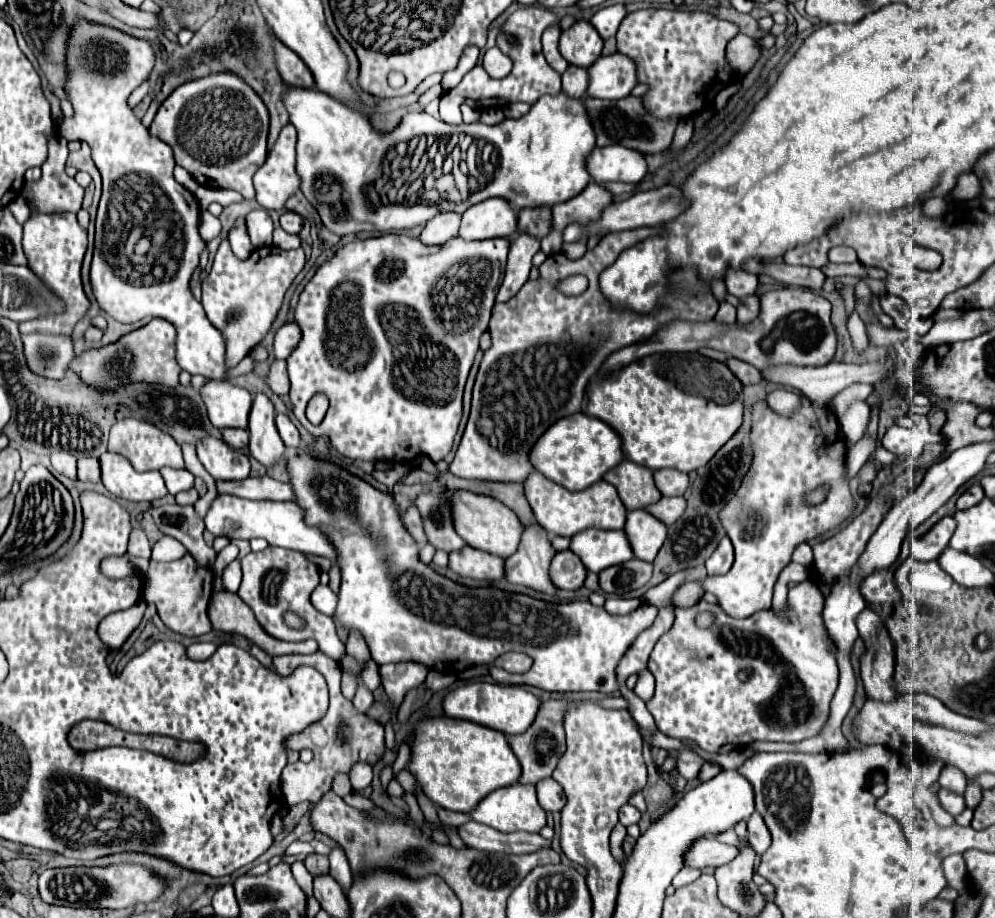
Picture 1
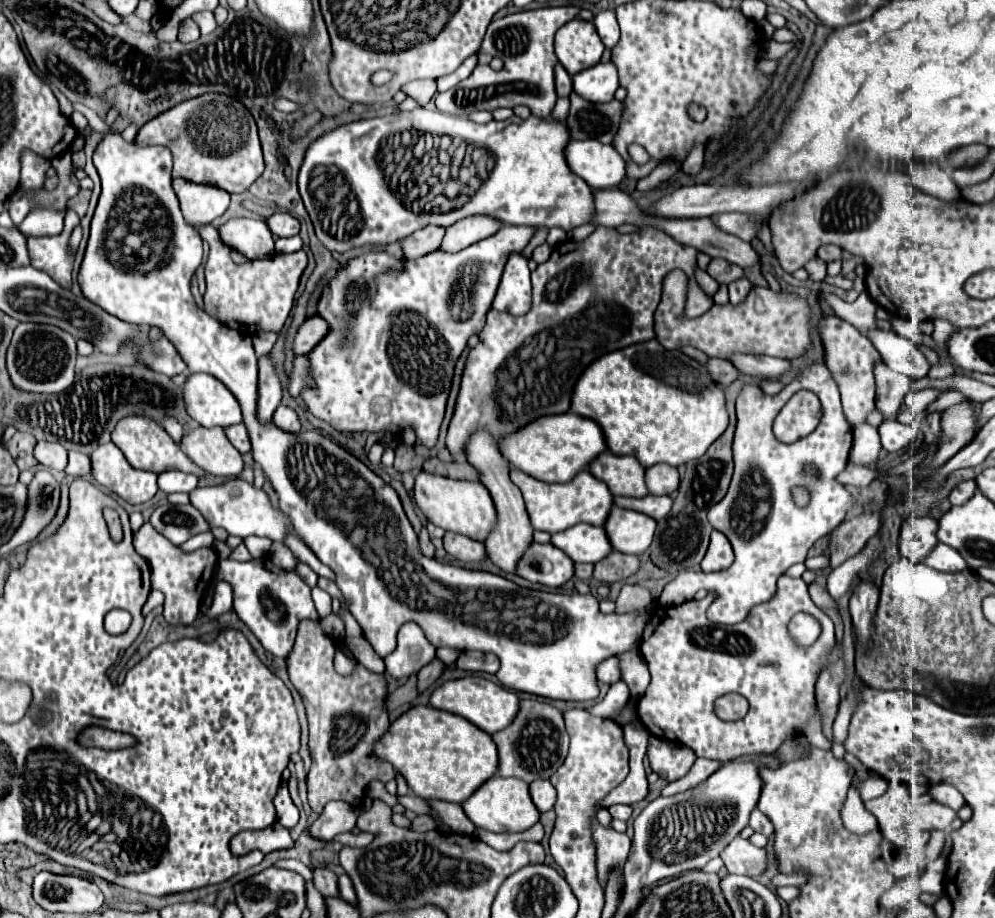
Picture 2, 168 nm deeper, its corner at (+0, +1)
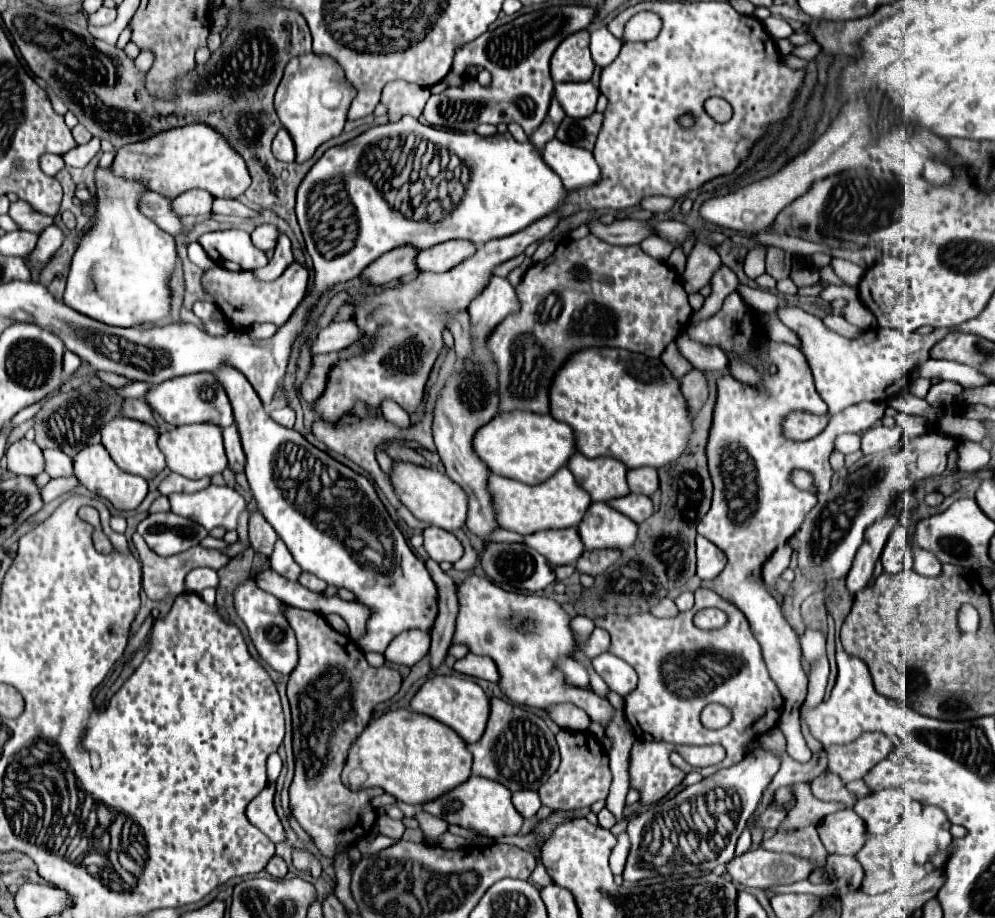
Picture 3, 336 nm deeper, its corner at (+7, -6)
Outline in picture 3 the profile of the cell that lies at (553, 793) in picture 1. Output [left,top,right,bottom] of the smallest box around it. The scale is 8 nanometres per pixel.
[512,790,542,818]

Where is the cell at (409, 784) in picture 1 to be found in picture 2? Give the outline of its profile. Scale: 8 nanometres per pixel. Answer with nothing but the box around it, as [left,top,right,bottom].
[427,801,475,835]

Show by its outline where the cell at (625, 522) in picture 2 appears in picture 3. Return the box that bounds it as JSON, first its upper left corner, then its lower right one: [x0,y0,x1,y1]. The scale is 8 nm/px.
[576,502,638,550]

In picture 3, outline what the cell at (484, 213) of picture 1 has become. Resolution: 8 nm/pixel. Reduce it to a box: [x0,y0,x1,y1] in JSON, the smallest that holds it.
[416,240,476,272]

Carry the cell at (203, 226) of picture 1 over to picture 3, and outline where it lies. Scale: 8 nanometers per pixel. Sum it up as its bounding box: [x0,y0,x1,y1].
[202,262,308,330]

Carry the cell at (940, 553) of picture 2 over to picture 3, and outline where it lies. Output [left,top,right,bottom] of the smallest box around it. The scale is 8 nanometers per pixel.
[914,548,942,576]

